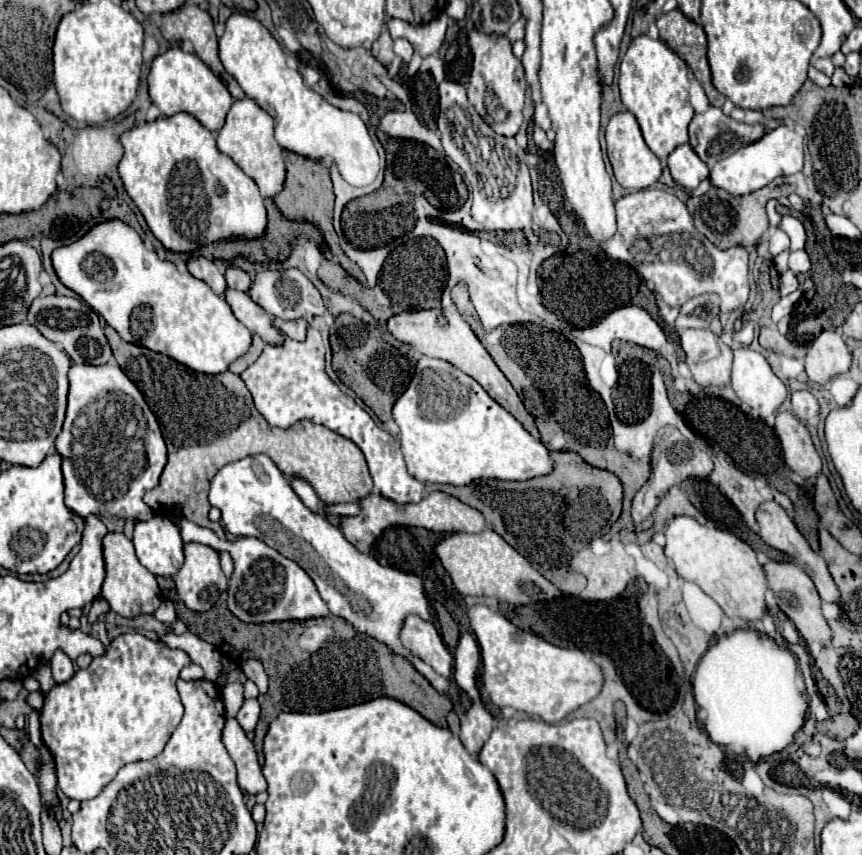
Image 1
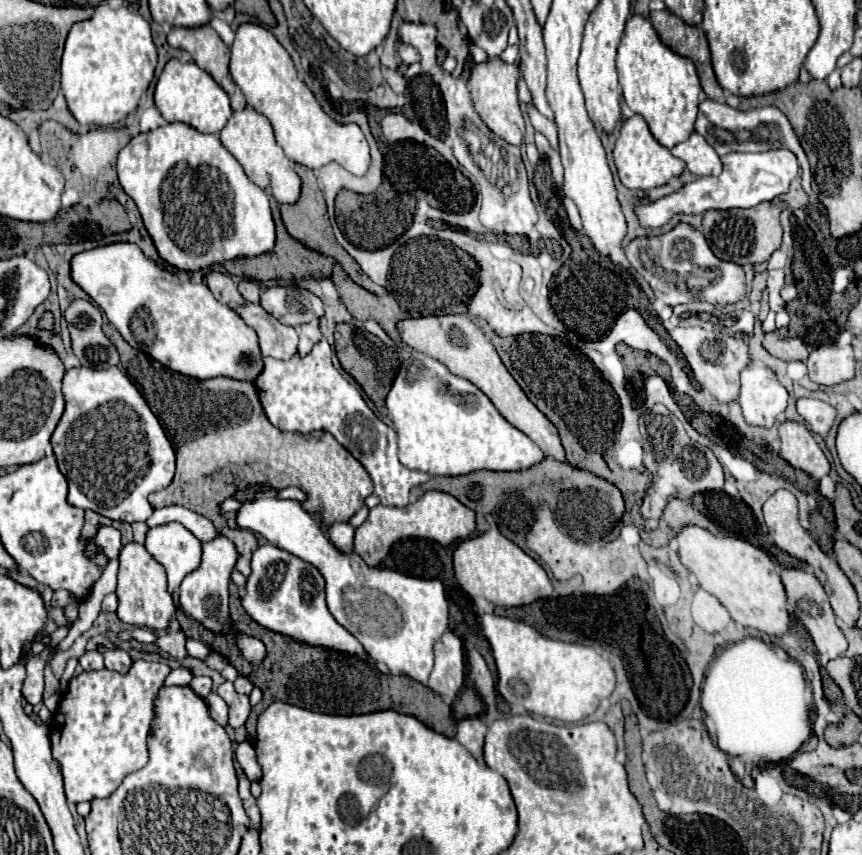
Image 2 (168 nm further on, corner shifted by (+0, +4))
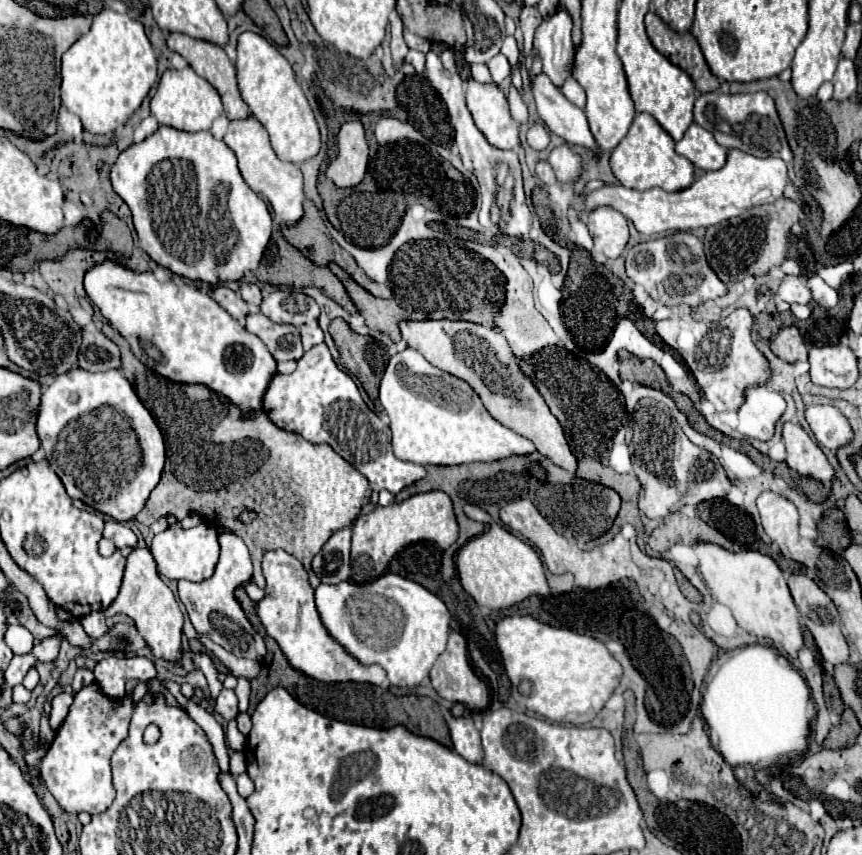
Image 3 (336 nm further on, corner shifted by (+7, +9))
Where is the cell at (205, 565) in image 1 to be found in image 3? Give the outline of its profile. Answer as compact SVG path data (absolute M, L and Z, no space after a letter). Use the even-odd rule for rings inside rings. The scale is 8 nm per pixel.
M224 533L218 539L220 539L222 553L220 553L220 561L216 565L214 575L202 583L178 581L178 597L186 605L190 621L198 633L206 633L214 643L222 645L226 651L234 653L236 657L262 659L266 655L264 639L252 629L238 599L234 597L234 591L238 587L244 587L244 583L252 579L252 561L250 561L248 549L238 535Z

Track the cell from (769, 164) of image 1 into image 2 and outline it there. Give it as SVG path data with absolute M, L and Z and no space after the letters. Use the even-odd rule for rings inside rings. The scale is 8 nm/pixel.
M777 148L769 152L755 152L755 154L725 154L721 156L723 172L719 176L705 176L685 184L679 192L659 198L651 206L639 206L637 216L643 226L659 228L663 226L673 214L703 214L705 210L729 210L729 208L751 208L759 202L769 202L775 196L787 192L789 182L799 174L797 156L787 148Z

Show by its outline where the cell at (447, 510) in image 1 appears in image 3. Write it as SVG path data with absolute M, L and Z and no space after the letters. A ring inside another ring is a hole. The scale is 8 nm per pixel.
M428 491L414 495L406 501L392 503L388 507L378 507L368 515L360 515L352 529L352 575L350 581L364 585L378 579L392 557L400 553L408 543L434 541L440 549L448 549L458 539L458 523L452 511L450 497L444 491Z

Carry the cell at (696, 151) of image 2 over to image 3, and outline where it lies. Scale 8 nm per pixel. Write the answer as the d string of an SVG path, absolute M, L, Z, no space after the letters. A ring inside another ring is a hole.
M692 123L684 139L676 143L676 153L692 161L702 171L716 171L726 163L728 149L718 145L710 131Z

